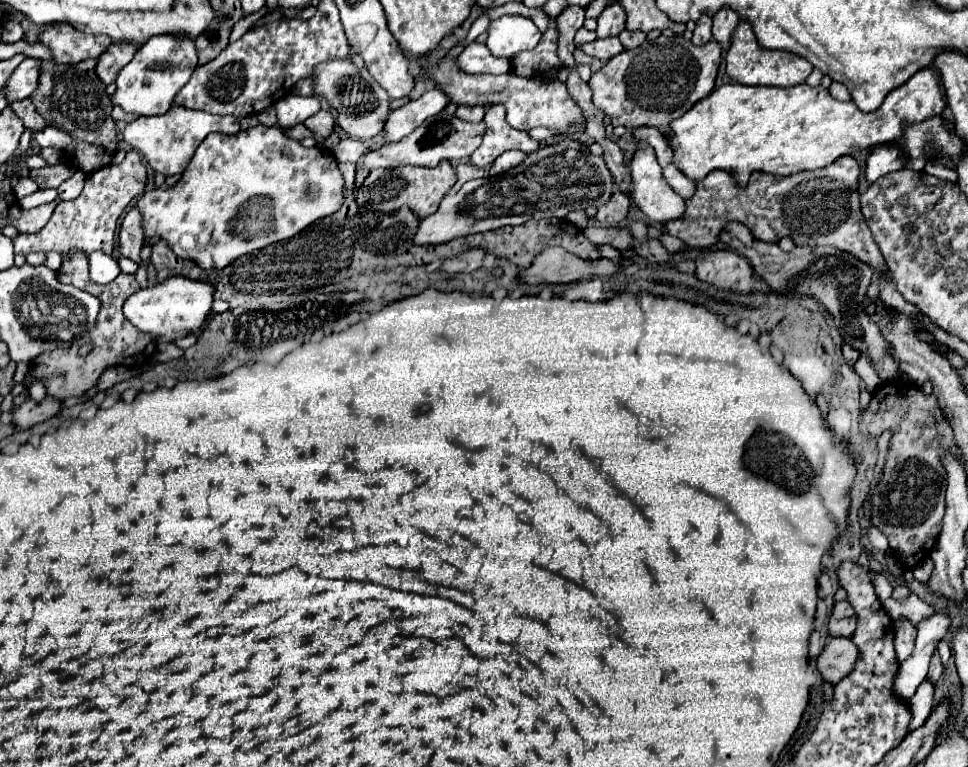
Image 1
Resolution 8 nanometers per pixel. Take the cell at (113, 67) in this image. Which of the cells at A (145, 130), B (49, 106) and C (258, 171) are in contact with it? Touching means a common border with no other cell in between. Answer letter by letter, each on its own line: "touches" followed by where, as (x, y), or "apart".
A: apart
B: touches (97, 74)
C: apart

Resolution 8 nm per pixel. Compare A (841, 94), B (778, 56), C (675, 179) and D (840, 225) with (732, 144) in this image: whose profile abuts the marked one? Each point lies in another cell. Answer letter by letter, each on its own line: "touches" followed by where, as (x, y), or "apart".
A: touches (836, 98)
B: touches (766, 85)
C: touches (682, 173)
D: touches (768, 172)

